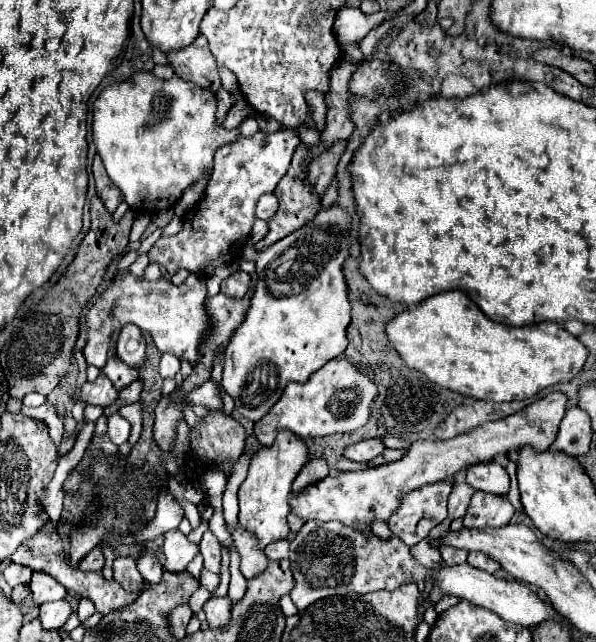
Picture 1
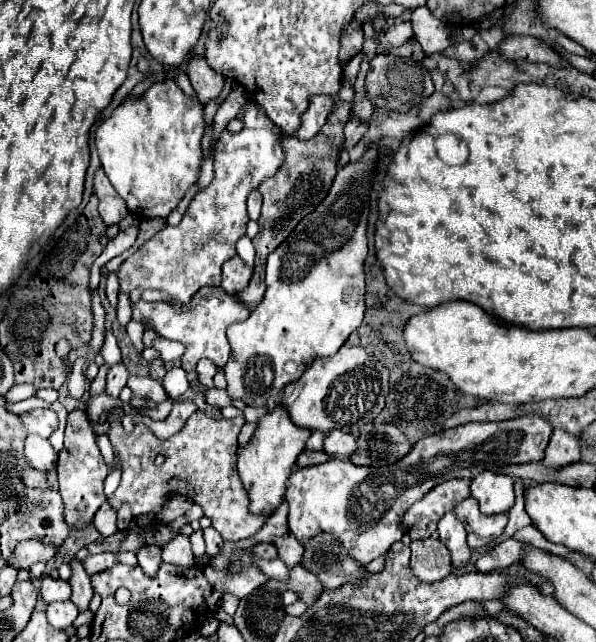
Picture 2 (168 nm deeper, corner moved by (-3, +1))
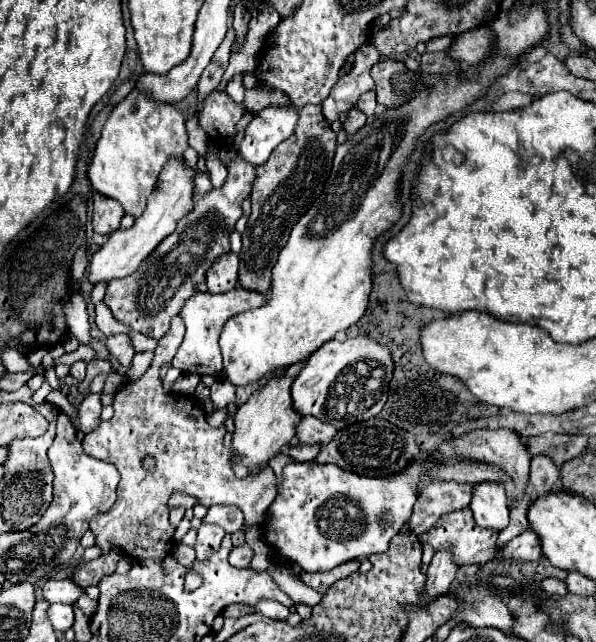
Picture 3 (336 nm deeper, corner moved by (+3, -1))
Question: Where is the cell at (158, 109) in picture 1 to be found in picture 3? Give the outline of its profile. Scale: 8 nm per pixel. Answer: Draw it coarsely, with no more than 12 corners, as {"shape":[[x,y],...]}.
{"shape":[[131,90],[89,166],[93,190],[135,218],[171,158],[185,116]]}

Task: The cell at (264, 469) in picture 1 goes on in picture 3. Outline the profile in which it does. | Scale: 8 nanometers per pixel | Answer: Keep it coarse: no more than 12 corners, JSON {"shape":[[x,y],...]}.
{"shape":[[287,376],[237,408],[237,478],[259,474],[297,436]]}

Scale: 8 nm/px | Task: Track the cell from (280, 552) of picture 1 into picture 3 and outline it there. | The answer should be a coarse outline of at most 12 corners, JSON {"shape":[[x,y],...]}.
{"shape":[[247,544],[233,548],[229,564],[247,568],[253,558],[253,550]]}

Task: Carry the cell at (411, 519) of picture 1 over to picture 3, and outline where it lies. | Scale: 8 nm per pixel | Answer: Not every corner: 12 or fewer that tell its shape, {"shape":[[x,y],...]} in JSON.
{"shape":[[425,484],[409,518],[421,536],[441,514],[469,506],[471,484]]}

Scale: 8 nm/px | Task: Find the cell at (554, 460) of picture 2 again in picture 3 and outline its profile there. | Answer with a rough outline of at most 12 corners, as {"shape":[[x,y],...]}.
{"shape":[[533,456],[529,484],[535,494],[551,492],[561,468],[549,456]]}

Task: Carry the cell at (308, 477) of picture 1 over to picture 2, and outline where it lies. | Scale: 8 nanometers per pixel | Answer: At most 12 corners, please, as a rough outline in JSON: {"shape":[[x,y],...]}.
{"shape":[[303,450],[297,466],[313,466],[329,460],[329,454]]}

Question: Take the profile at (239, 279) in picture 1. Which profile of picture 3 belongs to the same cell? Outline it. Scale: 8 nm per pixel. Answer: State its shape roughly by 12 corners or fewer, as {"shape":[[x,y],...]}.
{"shape":[[219,256],[209,268],[207,288],[229,292],[239,284],[239,258]]}

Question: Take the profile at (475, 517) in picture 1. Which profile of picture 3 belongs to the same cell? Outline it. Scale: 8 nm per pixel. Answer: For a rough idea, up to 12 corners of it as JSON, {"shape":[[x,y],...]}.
{"shape":[[471,510],[441,516],[419,536],[453,550],[459,566],[487,564],[497,532],[477,526]]}

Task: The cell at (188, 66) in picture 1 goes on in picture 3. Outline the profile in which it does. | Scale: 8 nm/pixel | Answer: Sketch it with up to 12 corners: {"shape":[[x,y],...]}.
{"shape":[[213,90],[199,124],[213,142],[225,142],[245,114],[227,92]]}

